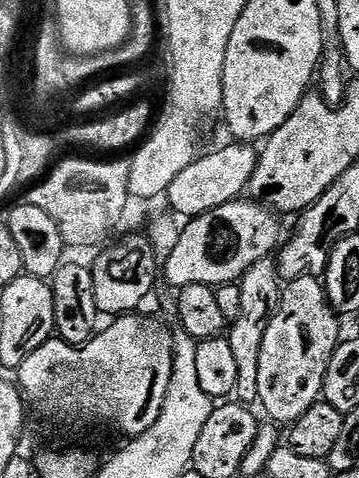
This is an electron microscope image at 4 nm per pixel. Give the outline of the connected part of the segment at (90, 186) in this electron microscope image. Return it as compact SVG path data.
M69 158L59 162L48 171L49 179L47 174L44 181L37 184L42 186L32 187L34 190L27 194L27 200L35 204L35 208L43 208L43 212L59 224L59 236L63 236L66 247L104 243L104 238L120 224L125 209L131 205L129 162L92 162L89 158Z

